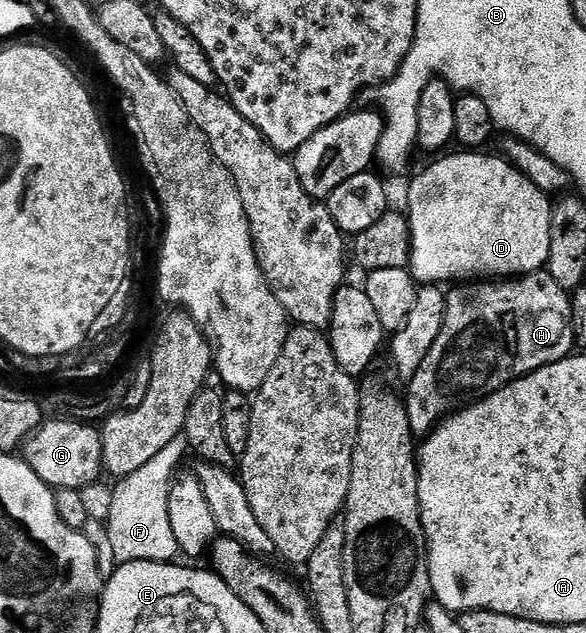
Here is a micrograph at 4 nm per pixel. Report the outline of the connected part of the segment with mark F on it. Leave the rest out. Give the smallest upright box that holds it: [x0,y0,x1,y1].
[105,432,188,565]

